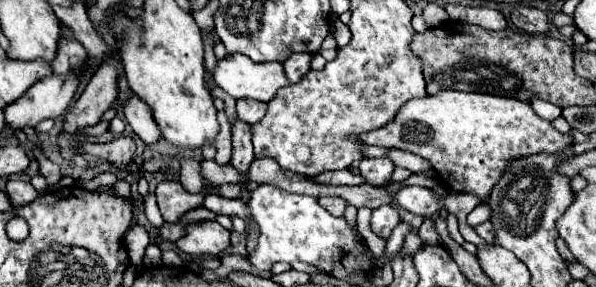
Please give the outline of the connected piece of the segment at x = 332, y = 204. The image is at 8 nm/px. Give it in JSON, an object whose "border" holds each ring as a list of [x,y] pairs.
{"border":[[[319,198],[319,204],[329,210],[333,216],[343,216],[347,202],[341,202],[341,198]]]}

